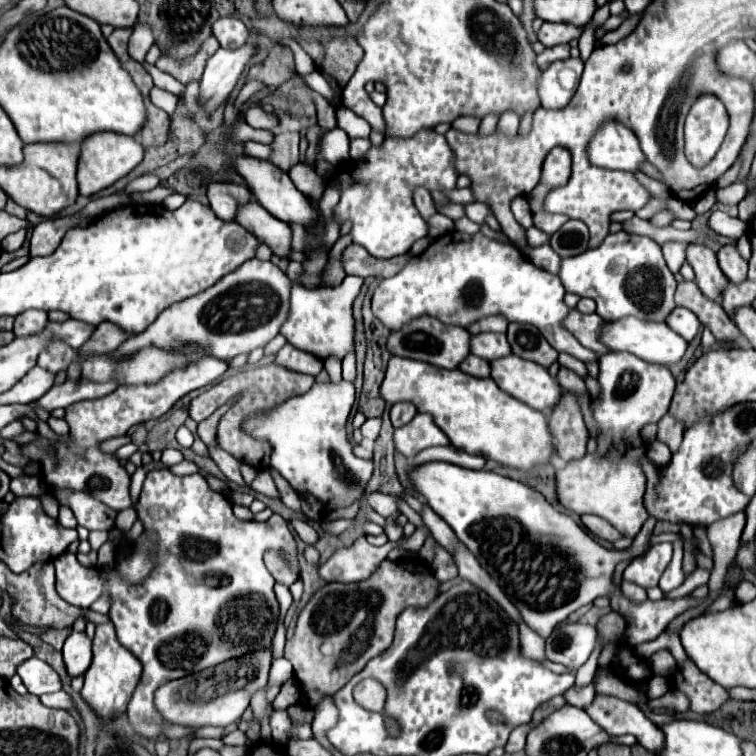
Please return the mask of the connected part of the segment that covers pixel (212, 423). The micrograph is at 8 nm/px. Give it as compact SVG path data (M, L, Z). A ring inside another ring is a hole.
M232 402L224 404L224 406L218 408L210 418L206 418L206 420L202 420L202 422L198 424L198 436L202 438L202 442L204 442L206 446L216 446L216 426L218 426L218 420L224 416L224 412L226 412L230 406L232 406Z

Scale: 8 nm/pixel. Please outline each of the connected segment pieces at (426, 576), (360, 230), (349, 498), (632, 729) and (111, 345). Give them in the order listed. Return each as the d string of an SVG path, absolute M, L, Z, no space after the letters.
M400 558L396 562L384 560L376 572L354 584L330 582L320 588L300 612L294 638L286 642L284 658L294 666L294 674L304 688L334 694L368 660L382 654L394 638L396 618L404 608L424 608L438 596L440 582L434 578L430 566L420 558Z
M422 130L418 136L408 138L408 140L398 140L386 136L382 146L372 146L370 152L354 162L350 176L334 176L340 180L342 186L342 196L336 206L336 218L340 222L352 220L352 240L368 250L370 256L374 258L394 258L400 254L406 254L412 244L428 234L428 224L422 222L422 216L418 214L414 202L412 202L412 190L416 186L424 186L428 190L450 190L456 186L458 174L454 172L452 166L452 150L446 146L446 138L436 134L434 130Z
M340 382L340 384L314 384L306 394L290 398L272 410L266 410L264 414L254 414L244 420L242 430L256 438L266 440L272 446L272 458L270 468L276 470L298 494L308 494L316 498L326 512L336 508L352 506L356 500L364 496L364 488L372 476L374 464L372 460L362 460L354 456L354 446L346 436L346 420L350 416L354 404L354 384Z
M596 694L594 702L590 706L586 706L584 710L610 736L634 734L638 738L638 742L650 752L658 752L664 744L664 738L662 738L658 726L652 724L644 716L644 712L632 702L620 700L616 696Z
M102 322L100 326L96 326L96 330L92 332L90 340L80 346L80 356L86 358L90 354L104 354L104 352L112 352L116 350L126 338L130 338L130 334L122 332L118 326L110 324L110 322Z

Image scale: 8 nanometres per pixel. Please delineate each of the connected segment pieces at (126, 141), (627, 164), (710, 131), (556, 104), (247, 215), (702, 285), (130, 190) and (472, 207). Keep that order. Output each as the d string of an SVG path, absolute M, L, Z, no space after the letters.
M98 132L90 134L88 138L82 140L80 144L80 160L78 160L78 190L82 196L92 196L122 176L126 176L132 168L136 168L144 158L144 148L134 136L124 136L116 132Z
M618 122L605 123L588 144L590 162L600 168L638 172L646 162L638 138Z
M700 96L688 116L684 128L684 154L696 168L706 166L718 152L728 128L728 112L716 96Z
M568 58L568 60L554 62L548 70L542 72L540 82L538 82L538 94L542 100L542 108L558 110L558 108L564 108L568 100L572 98L572 92L576 88L564 88L560 84L560 72L566 68L572 70L576 78L580 78L580 58Z
M248 202L238 206L236 222L240 222L246 230L256 234L258 238L262 238L272 248L274 254L282 258L288 254L290 238L292 238L288 224L268 214L258 202Z
M688 244L686 260L696 274L696 284L702 290L702 294L708 296L710 300L720 302L722 290L728 284L728 280L724 278L722 270L716 262L716 254L704 244Z
M146 174L146 176L140 176L140 178L136 178L136 180L132 180L132 182L128 182L128 186L122 190L124 194L134 194L134 192L146 192L146 190L152 190L152 188L156 188L160 184L160 178L156 178L156 176L152 176L152 174Z
M480 202L466 204L464 205L464 209L466 216L478 224L485 223L485 218L488 216L488 214L492 213L489 206L486 206L486 204L482 204Z

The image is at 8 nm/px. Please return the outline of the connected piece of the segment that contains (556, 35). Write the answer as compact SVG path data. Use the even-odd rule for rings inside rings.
M544 22L544 26L538 32L538 40L544 46L558 46L558 44L568 44L570 40L578 40L582 34L580 28L570 26L570 24L552 24L552 22Z

